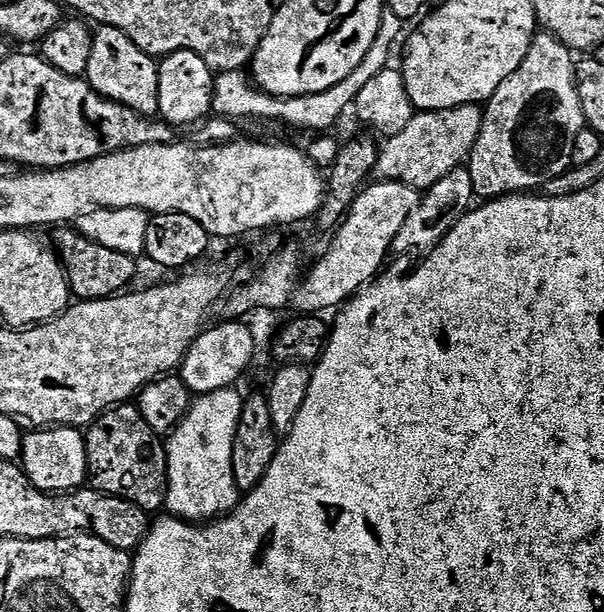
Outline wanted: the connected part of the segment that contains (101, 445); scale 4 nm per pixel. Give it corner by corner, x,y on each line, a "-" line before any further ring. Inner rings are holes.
125,402
115,405
106,412
101,412
97,420
87,425
86,458
88,459
88,480
97,492
108,496
117,496
123,500
134,502
143,512
155,514
163,509
167,502
168,486
168,450
165,441
156,435
156,431
142,418
139,407
135,403

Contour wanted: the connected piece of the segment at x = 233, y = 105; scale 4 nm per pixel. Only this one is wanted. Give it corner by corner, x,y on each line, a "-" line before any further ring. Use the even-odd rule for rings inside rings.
385,11
382,22
378,26
378,38
374,38
374,46
366,50
366,58
358,62
354,74
342,78
338,86
330,86
330,90
322,90
318,94
306,94
305,96
275,96
269,92
262,92
254,83
247,71
221,72
216,76
214,84
214,98
212,99
212,111
217,116
227,116
233,122
240,120
273,120
276,124
285,124
288,128
301,128
311,134
324,134
343,118
349,115
350,109
355,105
358,94
374,79
374,74
382,74
382,70
389,67
392,56
392,47
400,36
402,21
398,14

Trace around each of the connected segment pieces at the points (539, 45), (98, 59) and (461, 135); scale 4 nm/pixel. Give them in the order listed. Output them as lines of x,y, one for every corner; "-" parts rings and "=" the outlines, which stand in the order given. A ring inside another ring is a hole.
537,31
522,66
518,66
518,70
514,70
514,74
510,74
510,78
506,78
506,82
502,82
502,86
498,86
498,90
491,100
498,100
498,108
502,108
502,112
506,116
506,96
510,100
516,100
516,98
534,100
542,92
556,92
562,106
568,110
570,118
584,118
582,102
576,89
576,65
577,61
574,59
572,49
564,45
551,32
=
109,24
95,29
90,46
90,66
86,73
88,85
105,100
121,104
143,116
156,116
158,106
157,61
143,52
121,28
=
467,104
441,112
417,111
406,130
387,137
379,149
375,169
377,181
393,180
417,190
426,190
461,167
472,154
484,114
479,104

